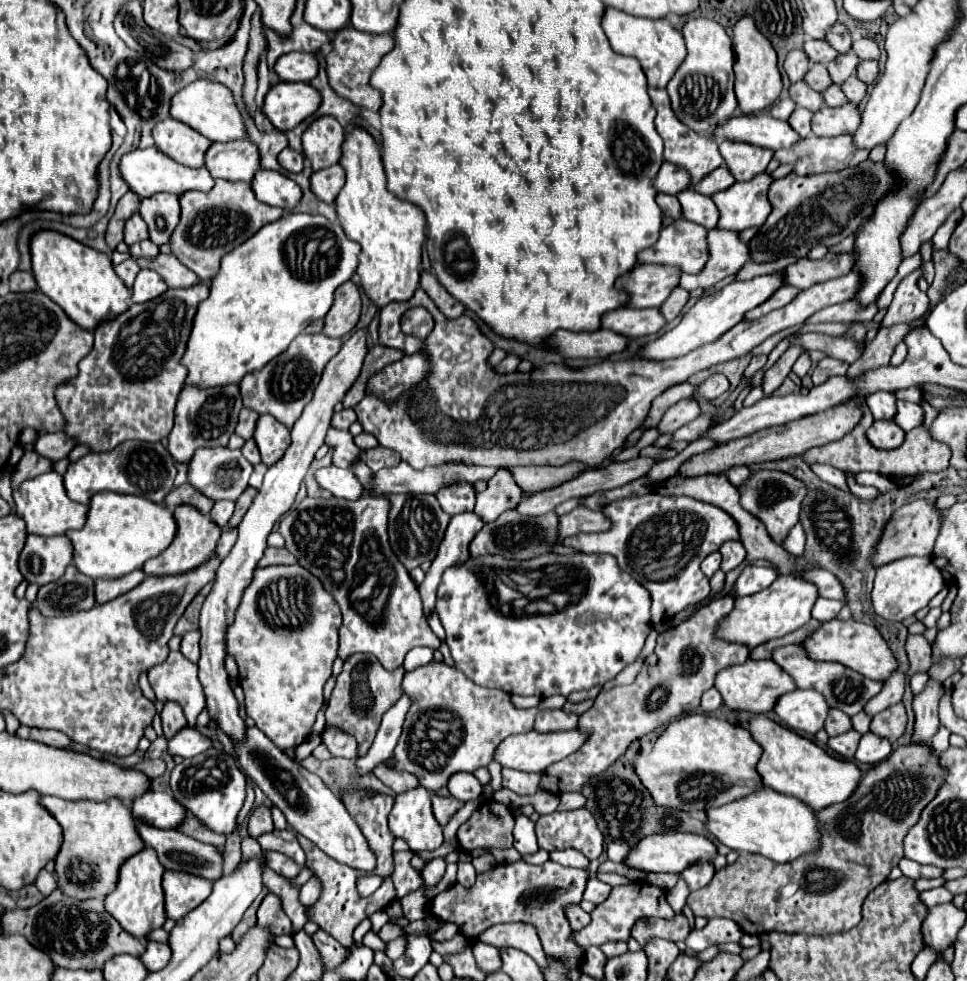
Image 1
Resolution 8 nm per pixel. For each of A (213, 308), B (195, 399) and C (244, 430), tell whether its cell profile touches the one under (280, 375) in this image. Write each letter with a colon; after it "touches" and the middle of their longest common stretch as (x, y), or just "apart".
A: touches (272, 358)
B: touches (240, 395)
C: touches (252, 409)

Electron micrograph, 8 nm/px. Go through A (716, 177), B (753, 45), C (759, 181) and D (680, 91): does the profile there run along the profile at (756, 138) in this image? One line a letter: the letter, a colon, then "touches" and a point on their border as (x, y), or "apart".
A: apart
B: touches (756, 113)
C: apart
D: touches (721, 123)

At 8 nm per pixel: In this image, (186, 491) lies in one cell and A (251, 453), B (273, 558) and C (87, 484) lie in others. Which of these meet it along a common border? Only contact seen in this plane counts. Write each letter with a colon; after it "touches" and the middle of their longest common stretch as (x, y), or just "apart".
A: apart
B: apart
C: touches (167, 495)

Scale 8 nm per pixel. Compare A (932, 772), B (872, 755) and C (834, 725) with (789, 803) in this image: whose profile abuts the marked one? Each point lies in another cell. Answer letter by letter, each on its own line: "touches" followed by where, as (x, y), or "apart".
A: touches (804, 854)
B: apart
C: apart

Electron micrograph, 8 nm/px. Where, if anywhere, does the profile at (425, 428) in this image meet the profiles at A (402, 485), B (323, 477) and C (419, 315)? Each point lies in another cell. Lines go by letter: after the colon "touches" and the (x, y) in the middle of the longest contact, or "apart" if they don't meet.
A: touches (446, 462)
B: apart
C: touches (412, 334)

